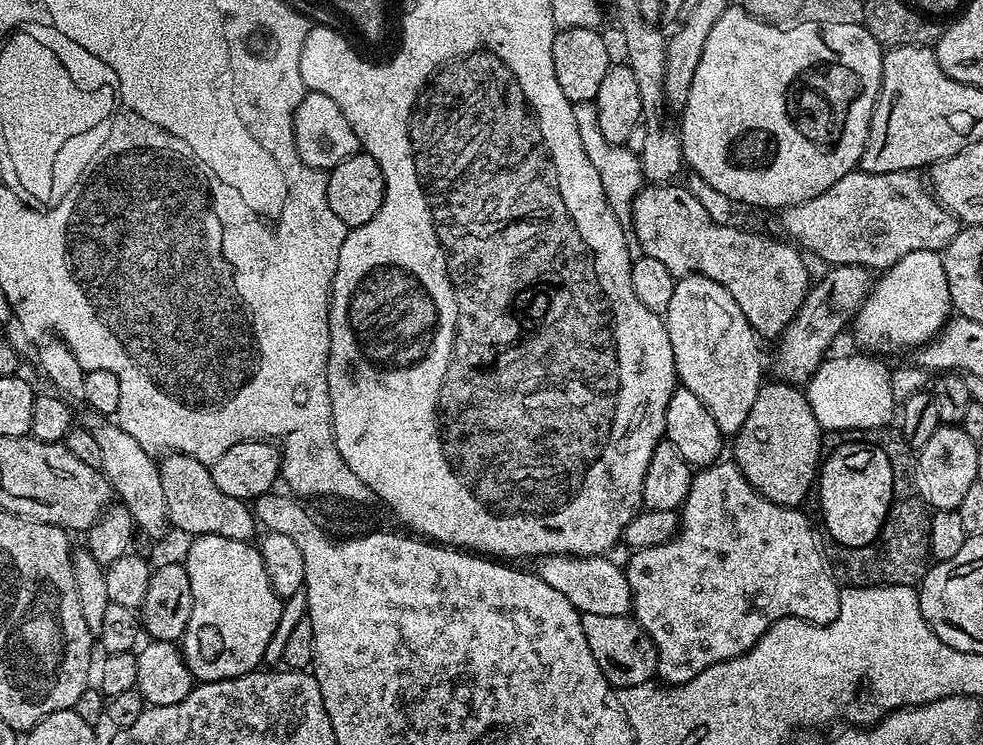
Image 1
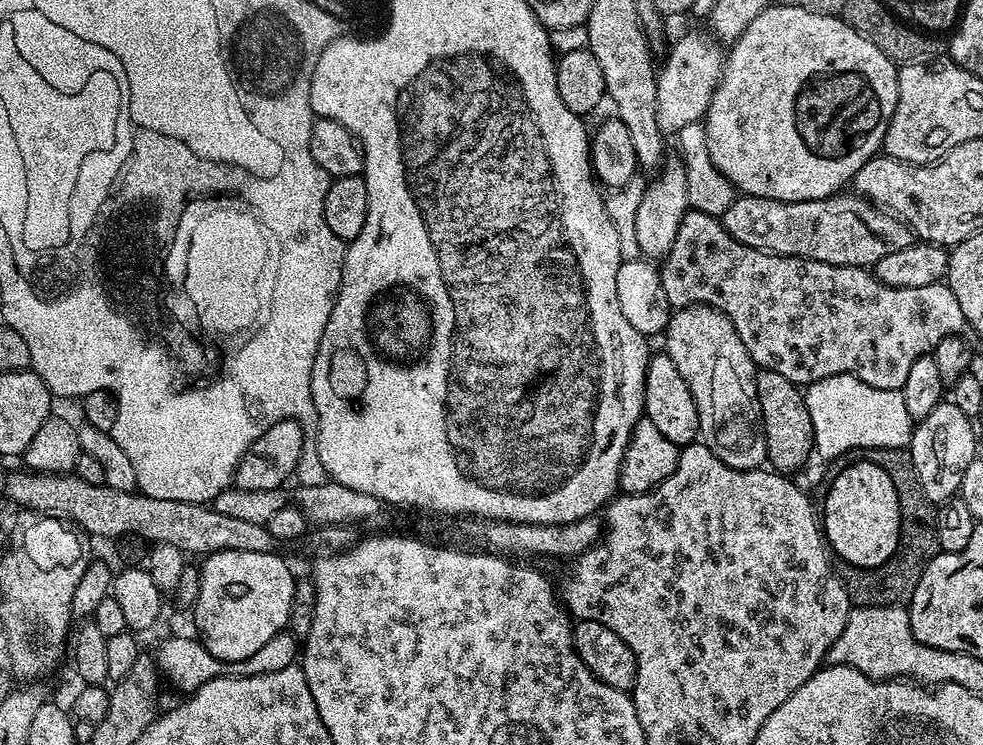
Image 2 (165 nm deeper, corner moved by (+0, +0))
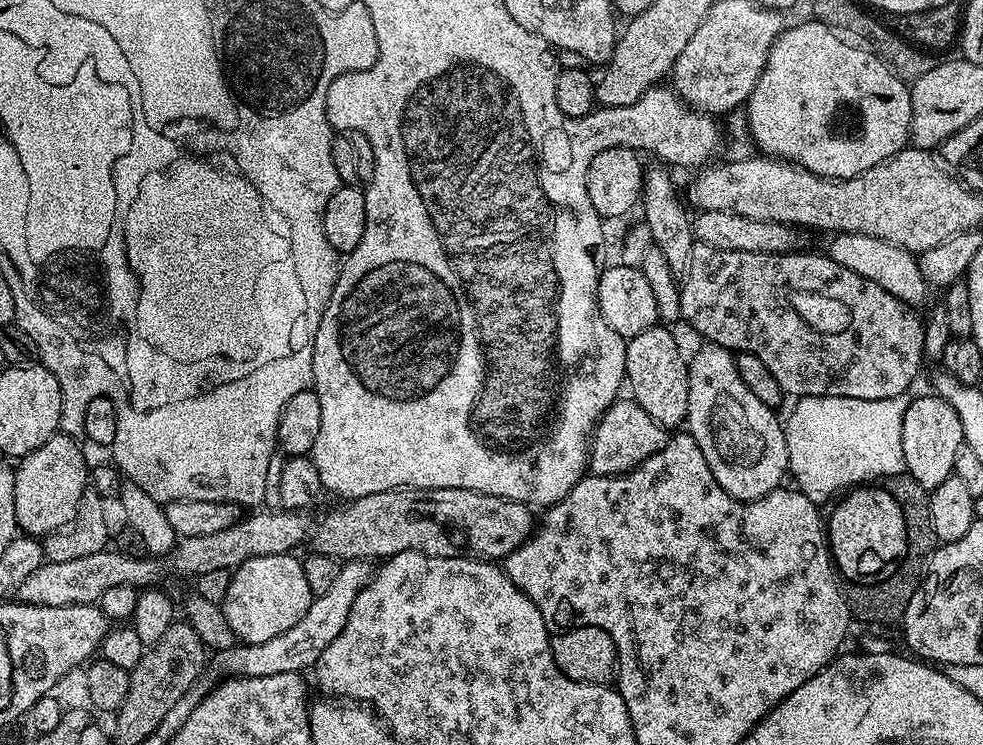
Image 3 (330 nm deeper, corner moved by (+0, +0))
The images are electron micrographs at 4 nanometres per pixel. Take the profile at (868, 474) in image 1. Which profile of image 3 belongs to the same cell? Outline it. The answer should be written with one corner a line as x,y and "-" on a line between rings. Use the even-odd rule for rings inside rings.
856,486
844,498
826,520
828,547
839,575
854,584
876,584
890,578
900,571
908,555
906,522
898,502
884,486

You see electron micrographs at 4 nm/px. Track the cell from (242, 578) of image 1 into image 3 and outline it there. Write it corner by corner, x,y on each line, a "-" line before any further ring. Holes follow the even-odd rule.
285,554
283,556
259,556
250,558
242,562
232,572
230,586
224,595
224,617
230,626
230,630
235,634
237,641
245,644
261,644
270,642
270,638
275,638
277,634
282,634
294,626
310,610
313,602
313,594
310,585
306,583
304,565
299,559
295,560
295,555

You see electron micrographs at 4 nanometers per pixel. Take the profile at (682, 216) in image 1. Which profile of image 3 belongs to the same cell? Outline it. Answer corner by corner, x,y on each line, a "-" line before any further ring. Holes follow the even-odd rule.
696,243
690,250
690,262
688,268
682,273
682,279
679,281
680,285
680,301
682,302
682,310
680,311
680,320
694,326
698,330
705,341
721,344
723,348
731,350
733,353
749,352
750,354
758,354
758,358
762,358
762,363
770,370
770,374
774,374
774,378
778,378
778,386
782,386
785,394
792,398
799,398
801,396
845,396
846,398
862,398
863,400
885,400
886,398
894,398
895,396
903,396
909,391
908,387
916,380
916,375
920,372
920,363
926,360
924,355
924,325
923,319
919,320
916,317
917,309
902,303
898,298
894,298
894,294
890,294
886,290
882,290
882,286
878,286
874,282
870,282
866,278
862,278
862,274
854,274
854,270
846,270
846,266
838,266
838,262
831,260
827,254
820,254
820,256
811,256
810,253
804,251
794,252
735,252
734,250
726,250
723,252
720,249
715,249
714,246

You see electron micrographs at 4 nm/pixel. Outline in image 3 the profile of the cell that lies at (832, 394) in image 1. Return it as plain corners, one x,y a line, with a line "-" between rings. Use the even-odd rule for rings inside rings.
905,394
903,396
895,396
894,398
886,398
885,400
863,400
862,398
846,398
845,396
801,396
795,401
796,404
789,414
788,420
784,424
784,437
786,438
786,446
788,447
788,463
790,465
790,476
794,481
795,487
799,491
805,492
811,500
823,502
831,498
835,492
843,493
845,490
851,489
853,486
863,485
865,482
876,482
881,478
887,478
905,471
904,455
902,454
902,418
906,418
906,410
912,405
913,397

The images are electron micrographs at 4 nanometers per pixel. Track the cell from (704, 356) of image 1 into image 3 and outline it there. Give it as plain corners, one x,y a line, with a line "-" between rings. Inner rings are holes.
704,342
697,353
688,360
688,419
686,431
698,442
702,458
710,466
718,486
726,490
736,500
757,500
770,494
785,483
790,472
788,447
784,437
784,424
776,417
777,413
767,408
753,394
746,382
738,374
735,355
721,344

